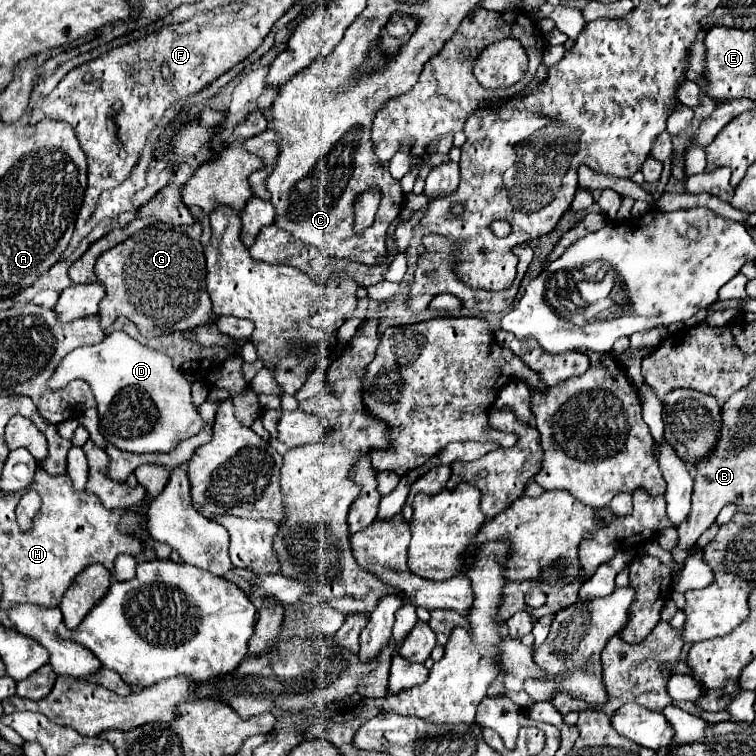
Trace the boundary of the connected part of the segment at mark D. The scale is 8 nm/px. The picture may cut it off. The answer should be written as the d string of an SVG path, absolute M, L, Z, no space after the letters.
M113 331L107 335L101 343L91 347L79 347L71 351L55 369L53 377L47 381L47 387L51 391L67 387L71 381L83 379L89 383L91 391L97 403L99 418L99 430L103 429L103 437L107 443L115 445L121 451L129 453L169 453L173 447L177 447L179 441L197 435L203 427L203 421L197 413L197 409L191 405L191 383L187 377L173 367L173 361L159 351L147 349L133 337L129 337L123 331Z

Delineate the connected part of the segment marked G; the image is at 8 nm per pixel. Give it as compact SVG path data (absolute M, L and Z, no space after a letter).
M153 223L137 231L97 259L95 275L99 283L71 285L61 293L55 305L57 317L61 321L75 321L97 315L99 309L103 329L123 315L131 319L145 337L161 337L175 331L189 331L205 323L217 323L205 289L205 257L199 235L199 223L191 227Z

